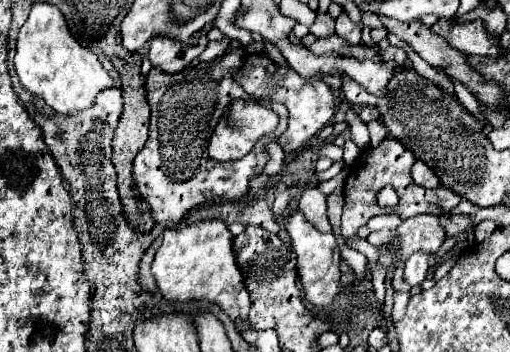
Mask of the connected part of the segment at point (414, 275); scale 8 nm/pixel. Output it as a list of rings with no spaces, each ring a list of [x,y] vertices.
[[[412,254],[406,262],[406,270],[404,270],[404,280],[414,286],[414,284],[422,284],[426,274],[428,274],[428,260],[430,254]]]

